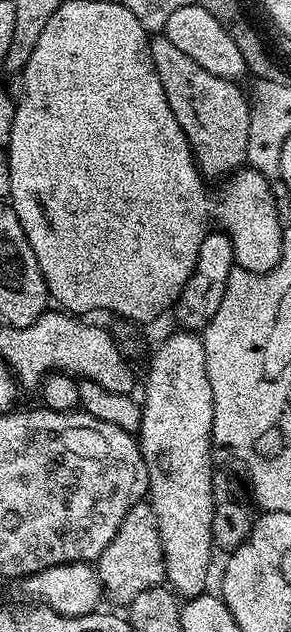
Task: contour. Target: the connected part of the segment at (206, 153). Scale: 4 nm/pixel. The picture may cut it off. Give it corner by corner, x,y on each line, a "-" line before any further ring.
152,37
150,43
157,76
161,76
161,88
165,88
165,100
169,100
177,124
181,124
181,132
185,132
200,174
207,180
234,175
247,162
251,118
248,95
247,98
243,95
238,81
215,76
167,37

